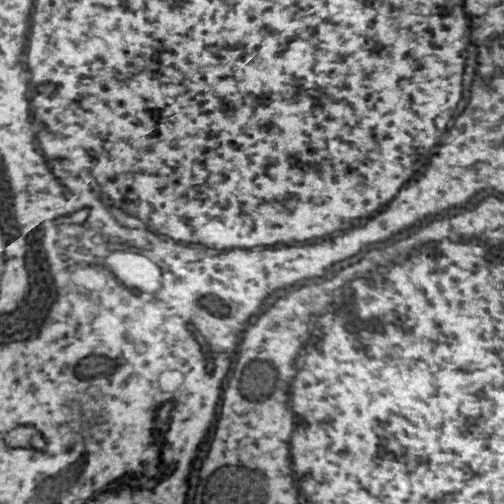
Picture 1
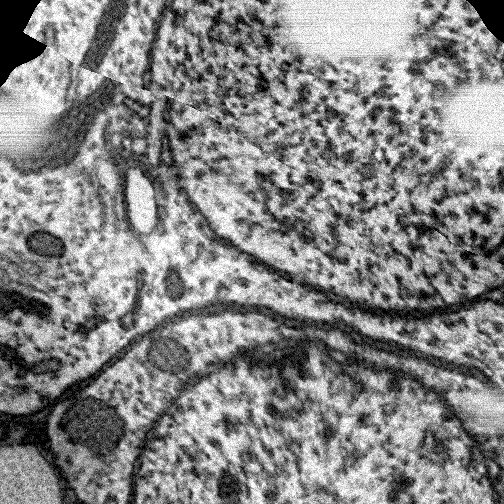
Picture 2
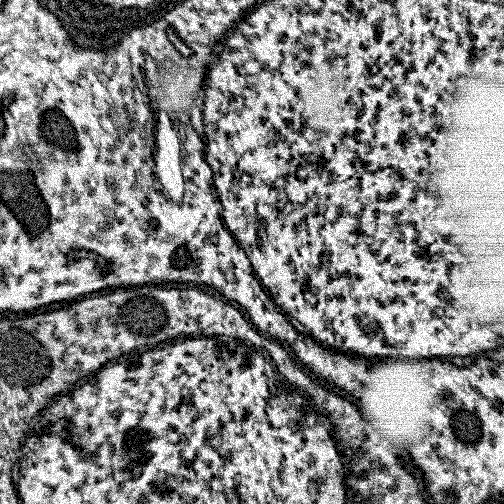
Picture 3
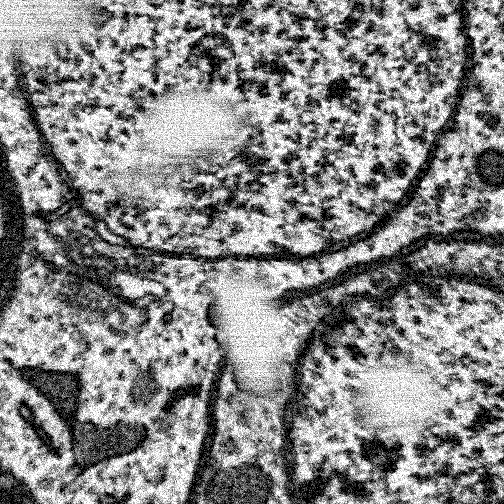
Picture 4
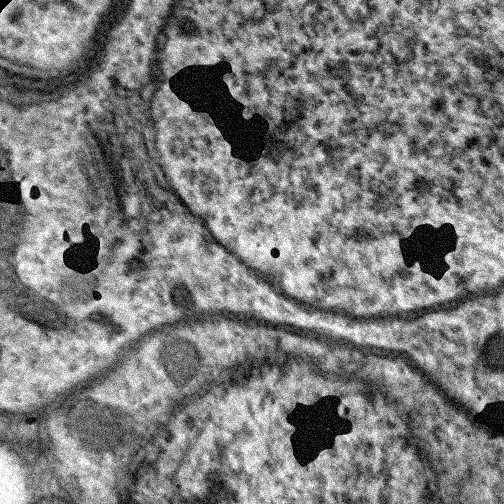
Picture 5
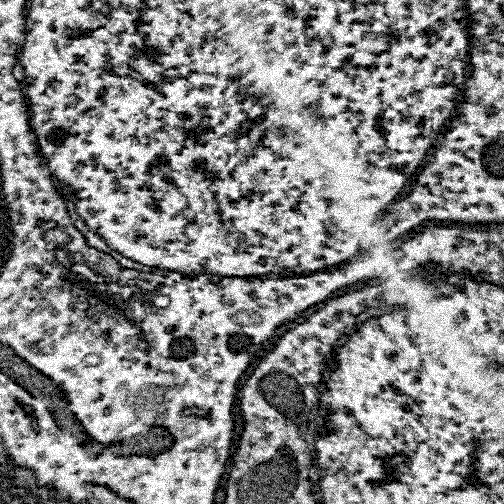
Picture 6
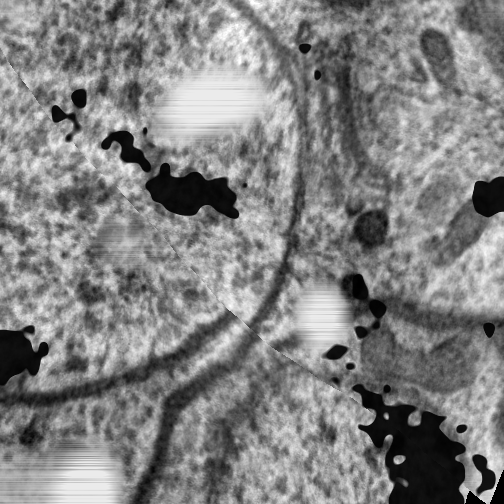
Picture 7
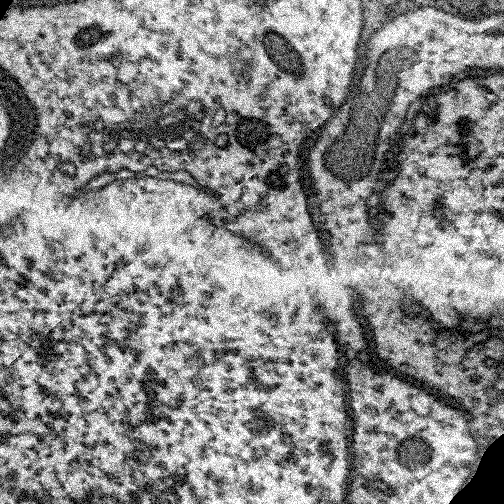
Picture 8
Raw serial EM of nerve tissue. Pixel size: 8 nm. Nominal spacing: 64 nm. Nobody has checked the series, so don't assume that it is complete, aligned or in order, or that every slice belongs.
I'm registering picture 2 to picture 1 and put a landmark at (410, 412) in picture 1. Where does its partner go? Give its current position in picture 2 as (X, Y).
(271, 492)

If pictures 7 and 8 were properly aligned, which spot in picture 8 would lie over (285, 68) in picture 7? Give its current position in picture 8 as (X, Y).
(95, 194)

